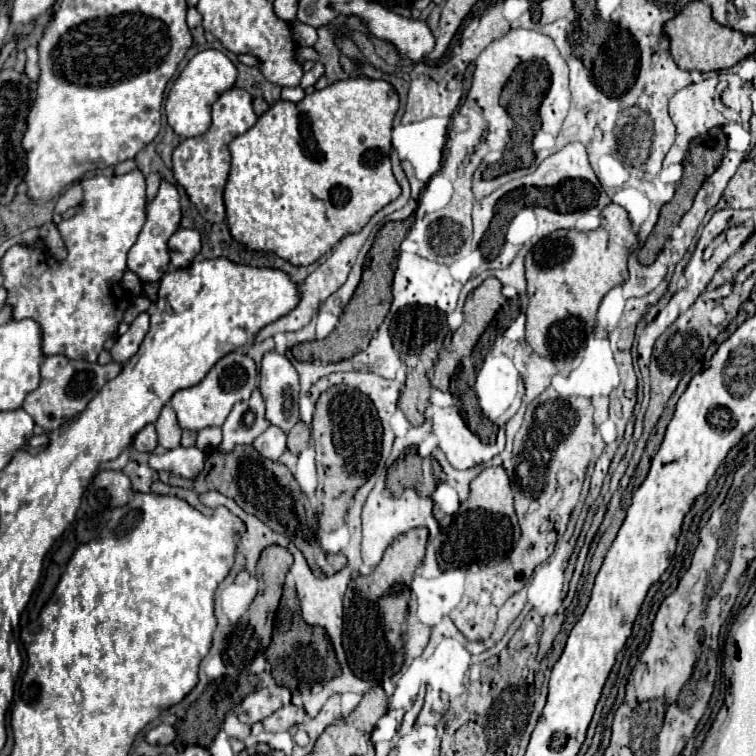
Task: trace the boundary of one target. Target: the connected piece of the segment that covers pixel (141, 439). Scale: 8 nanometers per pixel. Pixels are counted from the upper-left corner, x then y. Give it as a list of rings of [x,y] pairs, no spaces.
[[[147,424],[133,440],[133,448],[139,452],[153,452],[153,448],[157,446],[157,434],[155,434],[155,426]]]

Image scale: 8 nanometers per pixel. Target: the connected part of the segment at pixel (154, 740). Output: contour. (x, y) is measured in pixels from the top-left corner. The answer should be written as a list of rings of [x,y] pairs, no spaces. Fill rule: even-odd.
[[[159,724],[145,734],[149,744],[171,744],[175,740],[175,728],[171,724]]]

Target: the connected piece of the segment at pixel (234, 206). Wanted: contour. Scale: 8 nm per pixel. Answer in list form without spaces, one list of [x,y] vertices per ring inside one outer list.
[[[365,76],[361,78],[347,78],[347,80],[339,80],[333,82],[331,86],[323,88],[323,90],[315,90],[313,94],[305,96],[301,102],[293,104],[293,102],[285,102],[279,100],[277,104],[273,104],[259,120],[253,128],[249,128],[245,134],[237,136],[231,140],[229,144],[229,152],[231,152],[231,172],[225,184],[225,220],[229,226],[231,236],[241,242],[247,250],[263,250],[263,252],[275,252],[279,258],[291,262],[293,266],[309,266],[313,262],[317,262],[321,256],[325,256],[343,236],[347,234],[355,234],[359,232],[383,206],[387,206],[389,202],[393,202],[401,188],[391,172],[391,162],[389,162],[389,150],[391,150],[391,124],[395,118],[395,112],[399,108],[399,96],[395,92],[395,88],[385,82],[385,80],[369,80]]]

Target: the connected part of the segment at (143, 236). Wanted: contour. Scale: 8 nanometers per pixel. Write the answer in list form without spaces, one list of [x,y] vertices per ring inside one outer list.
[[[161,180],[159,192],[153,202],[147,204],[147,222],[135,242],[135,246],[129,252],[127,266],[131,272],[135,272],[143,282],[157,282],[169,268],[169,252],[167,252],[167,240],[177,230],[181,220],[181,208],[179,208],[179,192],[173,184]]]

